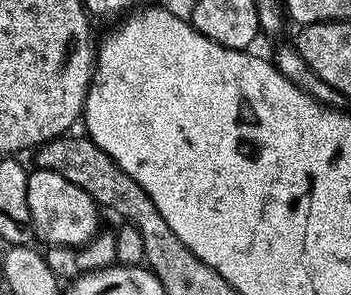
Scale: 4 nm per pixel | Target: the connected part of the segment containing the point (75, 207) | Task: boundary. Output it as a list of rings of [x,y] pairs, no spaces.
[[[33,169],[28,175],[26,200],[30,204],[30,220],[34,220],[34,232],[37,239],[41,243],[44,241],[44,244],[48,246],[75,246],[79,248],[86,245],[90,239],[95,238],[101,229],[101,207],[96,205],[95,200],[89,194],[82,192],[82,188],[78,188],[78,184],[70,184],[70,180],[66,180],[66,176],[58,176],[58,172]]]

